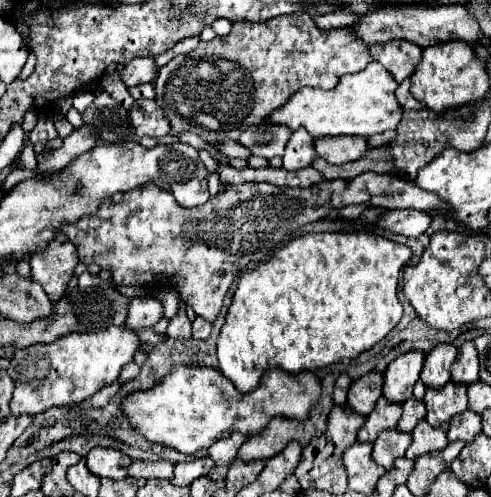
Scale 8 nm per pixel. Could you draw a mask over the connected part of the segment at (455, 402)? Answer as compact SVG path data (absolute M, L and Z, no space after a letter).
M449 381L441 389L427 389L423 401L427 405L425 421L437 427L467 409L467 385Z

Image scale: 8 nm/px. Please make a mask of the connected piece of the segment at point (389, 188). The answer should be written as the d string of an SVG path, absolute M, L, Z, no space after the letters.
M363 173L351 181L321 181L305 189L277 187L271 183L229 185L221 195L193 209L181 207L169 191L163 191L155 183L147 183L135 191L127 191L119 203L105 199L97 213L85 215L75 225L63 225L61 233L77 247L81 263L97 263L103 269L111 269L119 285L171 283L199 317L213 323L239 267L265 259L287 235L307 223L325 219L331 209L367 201L373 207L385 209L419 209L427 213L451 211L437 195L389 173Z

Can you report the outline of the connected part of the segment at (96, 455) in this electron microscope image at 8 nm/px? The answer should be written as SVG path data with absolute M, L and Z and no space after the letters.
M95 447L85 457L87 467L97 477L109 477L109 479L125 479L127 469L133 463L133 459L117 449L107 447Z

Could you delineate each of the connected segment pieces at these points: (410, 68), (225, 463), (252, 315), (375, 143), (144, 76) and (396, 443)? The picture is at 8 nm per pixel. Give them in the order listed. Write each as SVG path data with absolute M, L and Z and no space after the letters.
M389 41L383 45L371 45L369 53L375 61L379 61L397 83L401 83L405 77L413 75L415 67L421 59L421 47L411 41Z
M231 433L229 437L219 439L209 447L209 457L215 461L215 467L209 471L211 479L225 479L231 461L237 457L237 451L247 441L247 437L249 435L243 433Z
M353 231L353 233L307 233L293 241L289 241L283 249L277 249L271 257L263 263L259 263L253 270L248 270L241 275L241 281L237 285L237 291L233 295L233 303L227 311L225 323L221 327L221 333L217 337L217 355L219 355L219 371L235 385L237 391L249 393L259 385L261 375L269 367L279 367L289 373L301 373L301 371L315 371L319 367L327 367L331 363L339 363L343 359L353 359L361 355L363 351L371 349L375 343L379 343L401 319L403 307L397 297L397 283L401 267L411 259L411 249L407 245L399 245L395 241L389 241L377 233L371 231Z
M396 130L386 131L385 133L377 134L367 138L369 149L373 149L388 143L397 135Z
M139 57L129 61L123 69L121 69L121 81L125 83L125 87L135 87L141 83L149 83L155 79L157 67L153 57Z
M387 429L373 443L373 459L381 467L391 469L393 461L397 457L403 457L409 445L411 445L411 435L409 433L401 433L397 429Z

